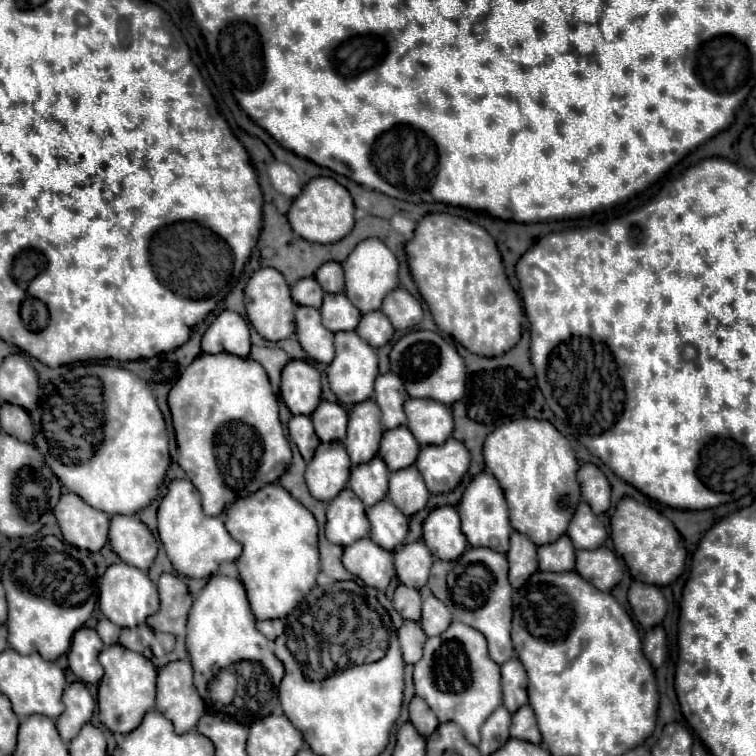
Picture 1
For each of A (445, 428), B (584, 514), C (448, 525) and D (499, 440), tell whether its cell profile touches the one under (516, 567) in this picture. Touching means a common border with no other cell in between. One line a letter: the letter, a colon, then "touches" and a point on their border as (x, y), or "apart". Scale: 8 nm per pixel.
A: apart
B: apart
C: apart
D: touches (527, 536)

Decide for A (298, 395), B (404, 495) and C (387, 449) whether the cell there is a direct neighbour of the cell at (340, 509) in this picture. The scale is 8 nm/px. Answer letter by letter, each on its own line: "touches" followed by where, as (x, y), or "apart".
A: apart
B: apart
C: apart

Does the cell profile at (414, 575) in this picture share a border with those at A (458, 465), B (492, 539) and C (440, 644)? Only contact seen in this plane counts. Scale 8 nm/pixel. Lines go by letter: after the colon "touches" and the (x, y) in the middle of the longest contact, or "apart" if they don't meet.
A: apart
B: apart
C: apart

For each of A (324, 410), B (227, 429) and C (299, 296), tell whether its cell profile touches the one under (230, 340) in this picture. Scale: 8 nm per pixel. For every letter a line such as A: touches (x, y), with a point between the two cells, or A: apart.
A: apart
B: touches (227, 352)
C: apart

